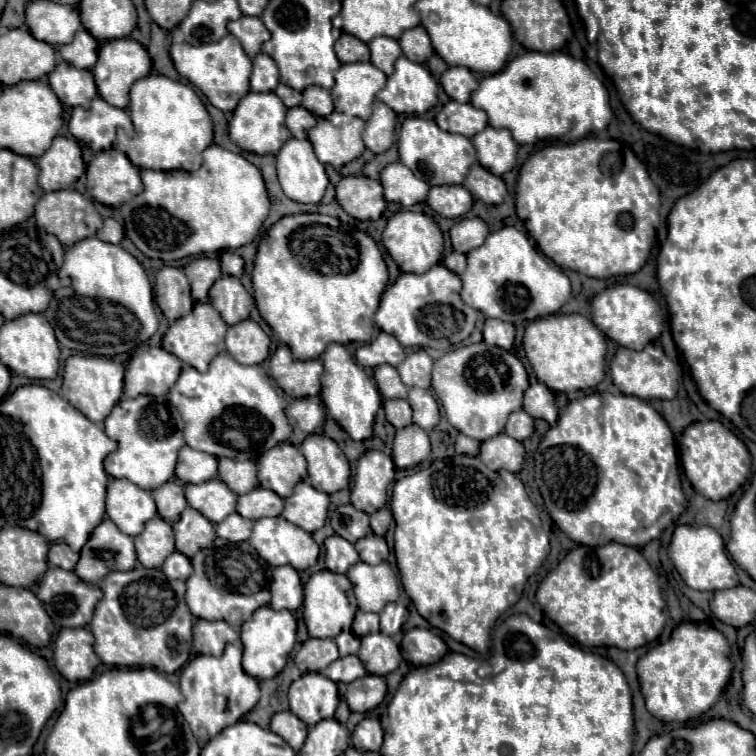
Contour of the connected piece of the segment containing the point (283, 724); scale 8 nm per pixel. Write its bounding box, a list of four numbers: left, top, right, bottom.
[270,711,308,751]

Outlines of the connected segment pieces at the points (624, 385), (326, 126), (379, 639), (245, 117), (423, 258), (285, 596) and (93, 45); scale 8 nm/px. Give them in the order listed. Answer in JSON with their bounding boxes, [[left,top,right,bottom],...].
[[610,345,679,401],[308,111,364,169],[358,633,402,677],[230,91,292,155],[382,211,442,273],[272,567,302,611],[60,29,98,69]]

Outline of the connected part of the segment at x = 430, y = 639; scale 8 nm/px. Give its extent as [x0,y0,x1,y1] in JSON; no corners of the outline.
[402,627,448,665]

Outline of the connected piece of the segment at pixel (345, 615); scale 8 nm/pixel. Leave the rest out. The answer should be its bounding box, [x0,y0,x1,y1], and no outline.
[304,569,356,639]

